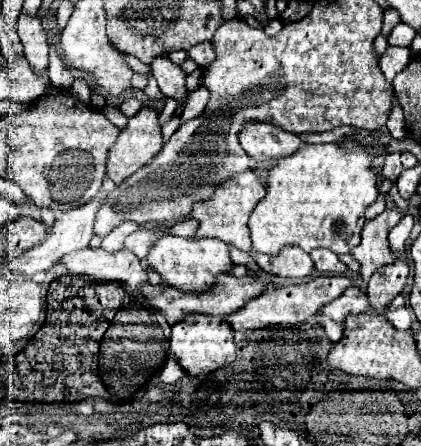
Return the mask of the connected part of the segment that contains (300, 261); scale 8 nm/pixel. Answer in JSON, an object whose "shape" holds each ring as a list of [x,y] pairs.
{"shape":[[[286,246],[282,254],[278,254],[276,258],[266,254],[252,254],[252,256],[258,262],[258,266],[268,274],[284,278],[306,278],[314,272],[314,262],[310,254],[306,254],[296,246]]]}

